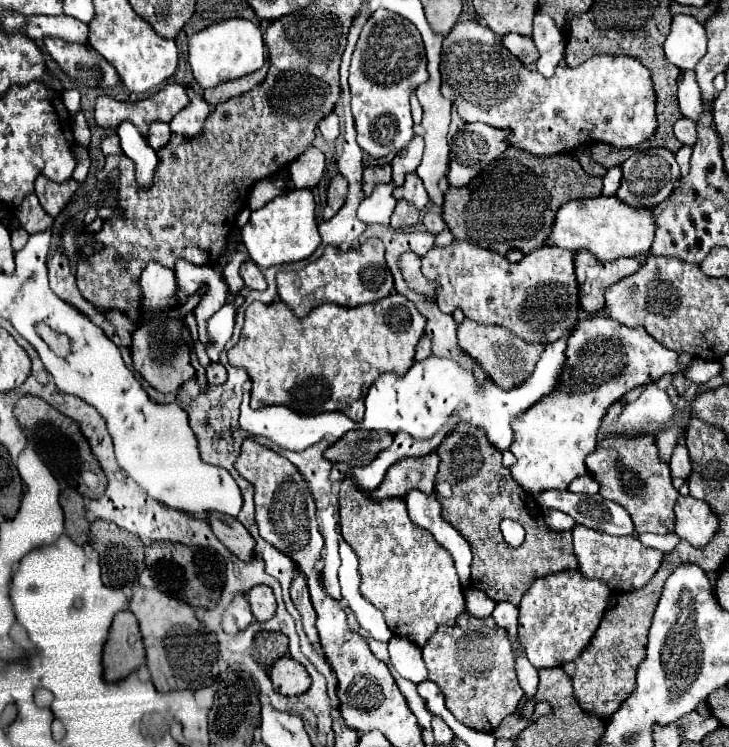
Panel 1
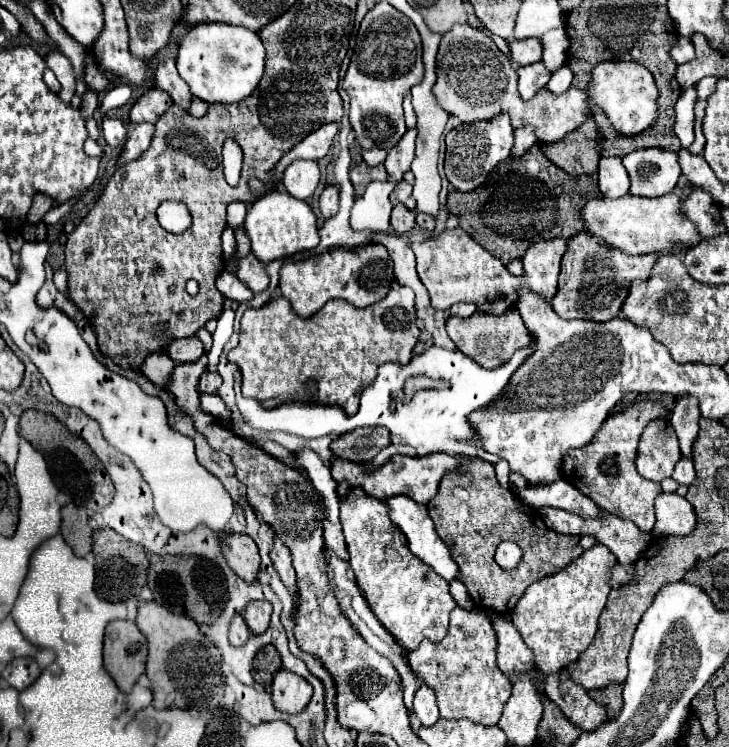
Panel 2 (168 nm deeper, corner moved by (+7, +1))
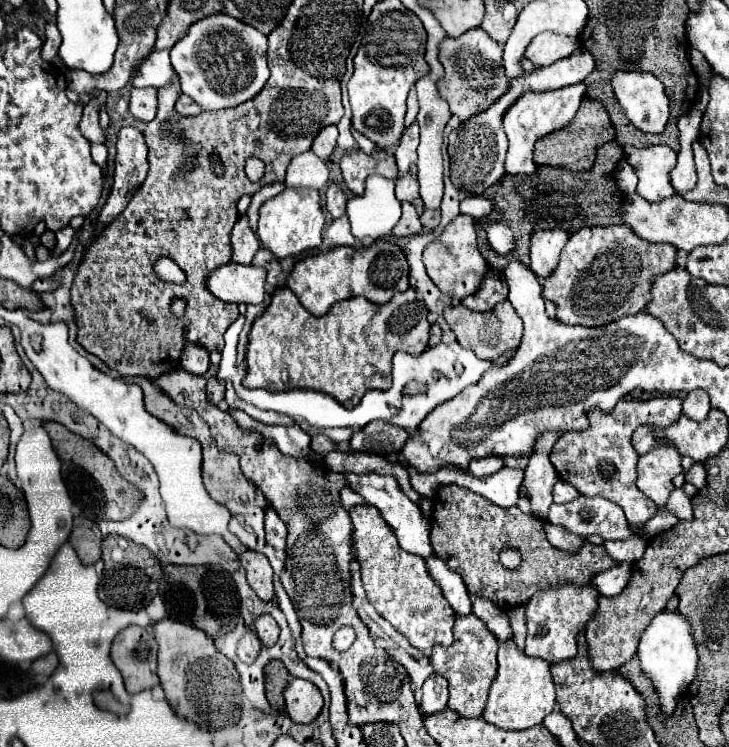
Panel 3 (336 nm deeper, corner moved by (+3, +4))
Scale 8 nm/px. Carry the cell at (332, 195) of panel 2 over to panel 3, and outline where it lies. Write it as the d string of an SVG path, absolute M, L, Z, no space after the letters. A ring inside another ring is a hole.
M330 185L326 189L326 209L334 219L346 213L346 195L338 185Z

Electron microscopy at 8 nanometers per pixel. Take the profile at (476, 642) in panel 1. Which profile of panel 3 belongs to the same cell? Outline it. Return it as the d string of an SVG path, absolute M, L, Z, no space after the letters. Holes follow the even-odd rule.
M458 615L454 623L454 643L450 647L434 645L430 653L430 663L436 675L448 679L450 699L448 707L456 711L460 717L482 717L488 701L488 691L498 673L496 663L498 639L490 633L486 623L476 615Z

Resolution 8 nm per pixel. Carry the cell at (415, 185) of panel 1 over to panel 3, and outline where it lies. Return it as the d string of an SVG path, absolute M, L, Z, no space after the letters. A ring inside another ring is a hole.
M406 173L396 181L396 197L398 201L408 201L414 207L422 207L422 199L418 195L418 179Z

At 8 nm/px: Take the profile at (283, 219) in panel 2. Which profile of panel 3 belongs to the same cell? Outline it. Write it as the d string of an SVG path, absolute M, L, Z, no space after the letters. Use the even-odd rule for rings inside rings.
M284 189L276 197L268 199L260 207L258 221L258 239L262 245L272 251L278 259L300 255L306 249L314 249L322 245L322 227L324 213L320 209L320 197L316 189Z

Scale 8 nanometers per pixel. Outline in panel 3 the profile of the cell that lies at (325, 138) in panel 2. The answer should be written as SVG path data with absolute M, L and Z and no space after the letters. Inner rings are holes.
M336 125L324 127L324 129L316 135L316 139L314 139L314 143L312 143L312 151L314 151L320 159L326 161L326 159L330 157L330 153L334 151L334 147L336 147L336 137L338 137Z

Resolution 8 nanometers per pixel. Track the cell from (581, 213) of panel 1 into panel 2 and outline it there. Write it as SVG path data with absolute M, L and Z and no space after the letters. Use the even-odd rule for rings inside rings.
M676 192L660 198L622 196L616 200L594 198L582 208L582 218L590 234L600 236L612 248L624 250L626 254L650 254L650 252L672 252L672 246L696 246L702 238L696 234L696 224L688 222L680 214L680 196Z

